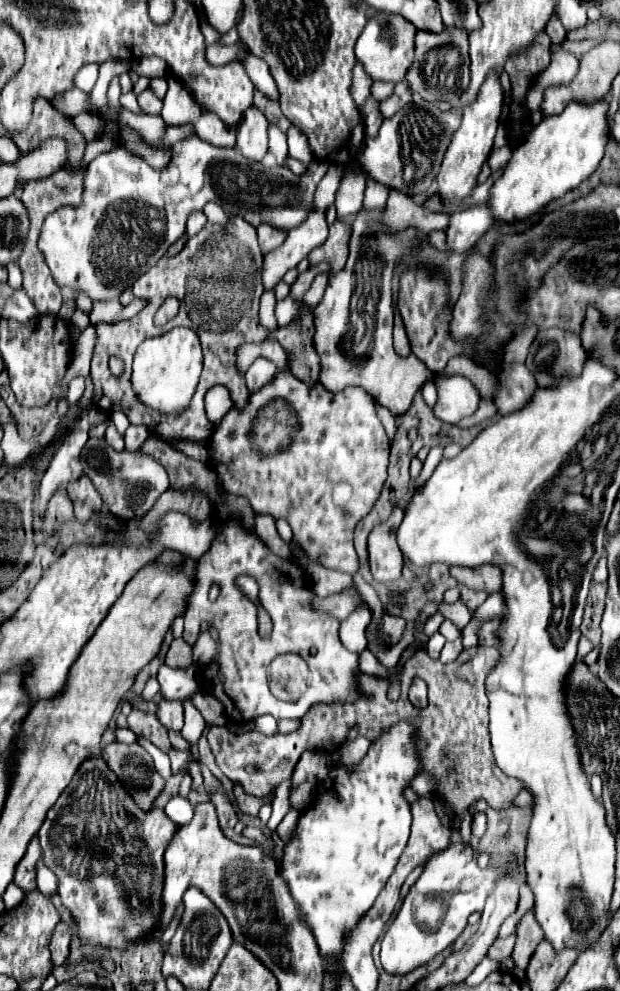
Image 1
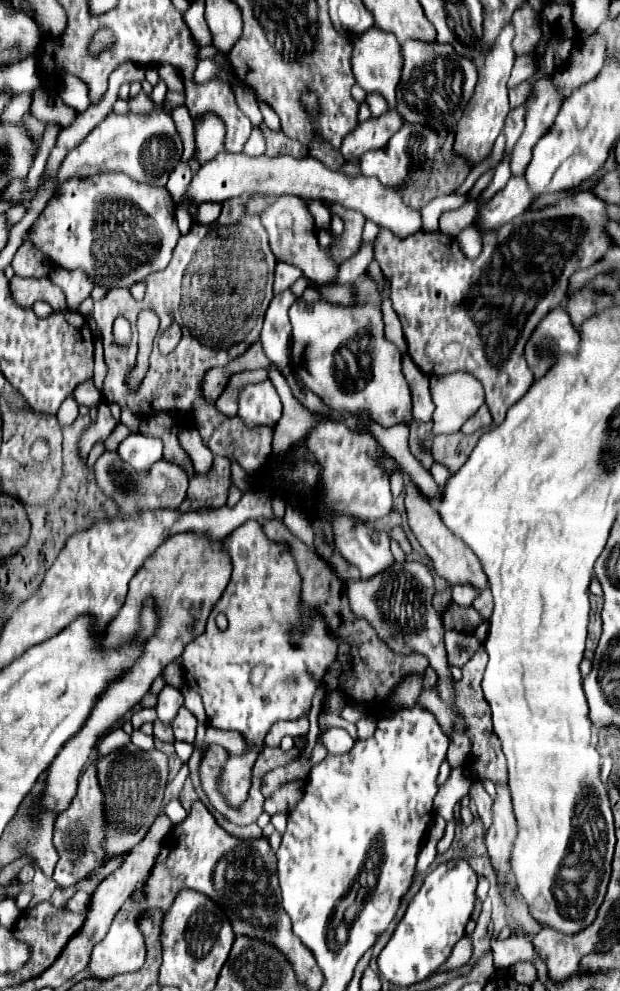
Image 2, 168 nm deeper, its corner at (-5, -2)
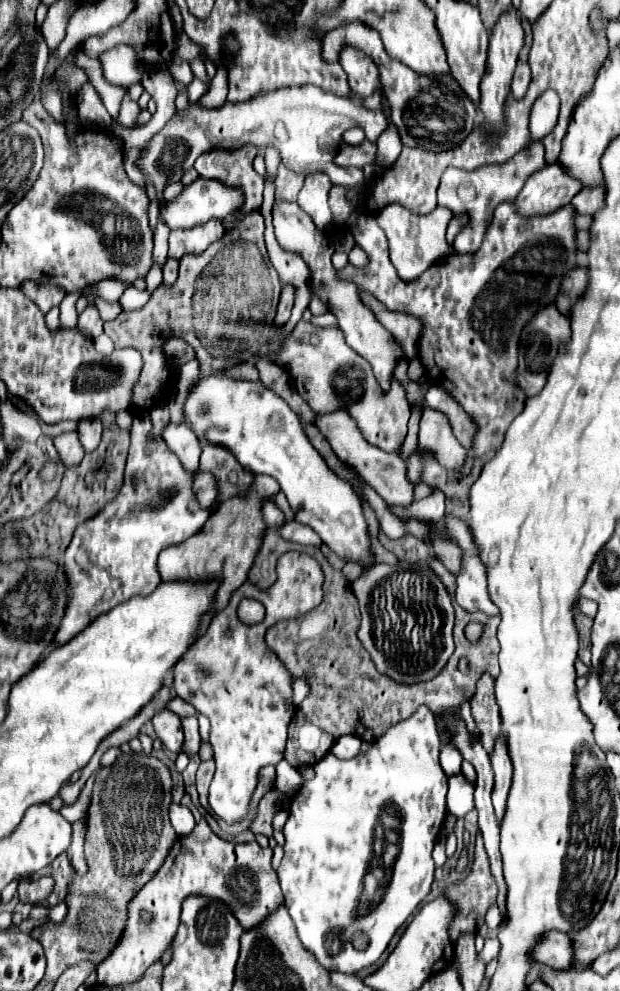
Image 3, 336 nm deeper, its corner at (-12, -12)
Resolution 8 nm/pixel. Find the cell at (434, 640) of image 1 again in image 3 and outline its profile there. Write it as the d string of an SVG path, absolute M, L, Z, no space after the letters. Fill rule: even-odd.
M418 708L414 716L410 716L408 720L402 720L394 726L390 726L372 746L368 752L360 752L356 758L352 760L340 760L334 754L328 754L326 758L322 758L316 766L314 766L314 778L304 782L302 790L292 798L292 808L290 808L290 816L284 824L284 858L280 862L278 868L278 878L280 878L280 886L282 886L282 894L284 894L284 904L288 906L288 912L292 916L292 922L296 926L296 934L302 942L302 946L312 952L316 956L316 960L326 968L326 970L336 970L342 974L356 974L358 970L372 966L382 952L386 950L388 942L392 940L392 936L396 934L396 930L408 920L408 916L416 910L416 906L428 896L432 880L434 880L435 863L432 858L437 837L440 833L441 826L446 814L446 788L448 788L448 776L444 774L444 770L440 768L440 736L436 732L436 724L434 724L434 716L428 708ZM354 932L366 932L370 936L370 944L366 950L356 950L352 946L352 934Z

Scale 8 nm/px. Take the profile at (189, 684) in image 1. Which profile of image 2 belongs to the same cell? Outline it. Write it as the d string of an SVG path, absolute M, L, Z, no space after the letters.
M165 686L161 692L159 692L159 700L157 700L157 716L163 724L169 724L177 710L183 706L183 694L179 688L175 686Z

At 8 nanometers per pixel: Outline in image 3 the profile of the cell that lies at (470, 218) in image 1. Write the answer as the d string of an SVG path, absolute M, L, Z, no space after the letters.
M554 162L528 178L514 206L518 208L520 216L550 214L570 204L572 196L576 196L580 188L582 182L568 176L560 162Z

